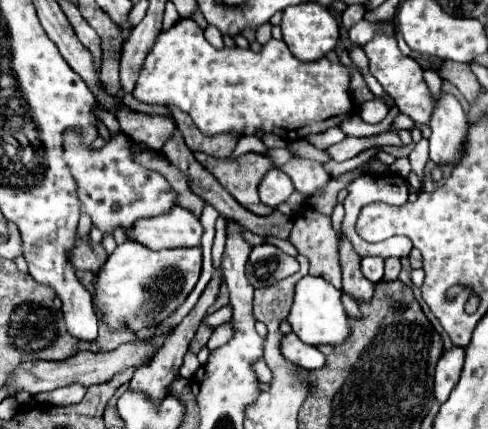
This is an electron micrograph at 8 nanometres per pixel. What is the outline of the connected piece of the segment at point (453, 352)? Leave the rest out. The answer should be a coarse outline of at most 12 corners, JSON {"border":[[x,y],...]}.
{"border":[[445,349],[435,371],[435,397],[445,403],[459,381],[465,349]]}

